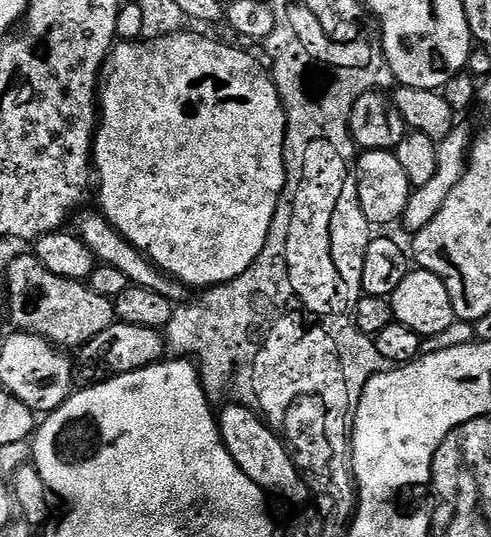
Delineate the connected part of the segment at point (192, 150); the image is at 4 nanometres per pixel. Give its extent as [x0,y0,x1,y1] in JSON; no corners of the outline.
[93,30,289,289]

